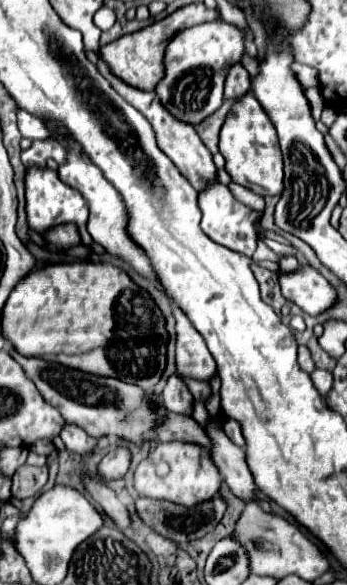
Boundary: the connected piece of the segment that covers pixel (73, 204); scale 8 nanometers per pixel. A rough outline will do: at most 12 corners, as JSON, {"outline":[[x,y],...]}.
{"outline":[[55,170],[25,172],[27,222],[35,232],[73,222],[93,244],[87,204]]}

